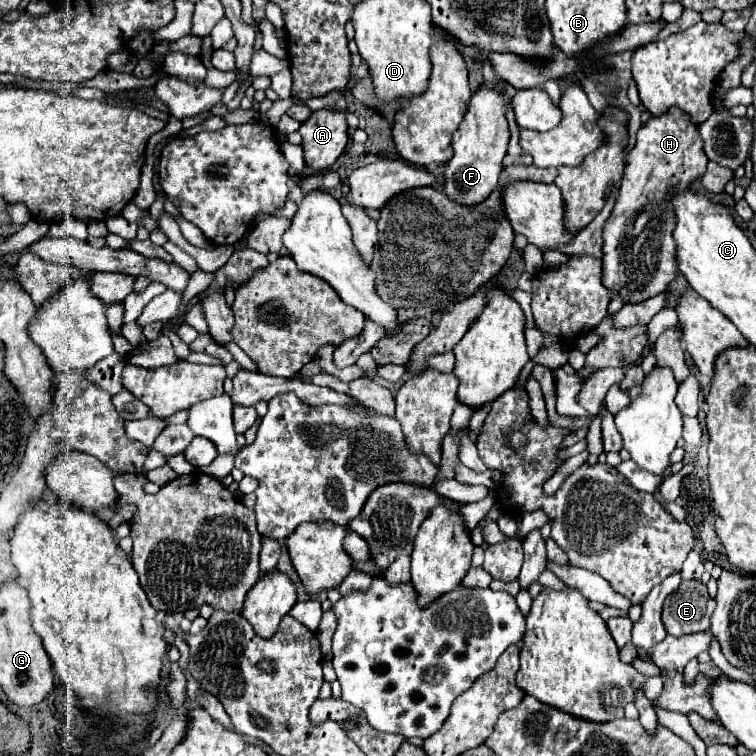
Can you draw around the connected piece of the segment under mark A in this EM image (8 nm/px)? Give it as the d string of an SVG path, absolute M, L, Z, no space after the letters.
M322 108L312 112L298 132L302 134L304 162L312 170L330 168L348 144L348 124L340 110Z

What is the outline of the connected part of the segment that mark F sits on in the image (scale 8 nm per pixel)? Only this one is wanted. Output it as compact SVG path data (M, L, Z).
M486 84L470 98L470 108L452 138L454 156L444 168L444 192L452 202L458 202L460 206L476 206L478 202L484 202L488 194L498 186L502 160L510 140L508 122L504 116L508 104L508 94L502 94L500 90Z

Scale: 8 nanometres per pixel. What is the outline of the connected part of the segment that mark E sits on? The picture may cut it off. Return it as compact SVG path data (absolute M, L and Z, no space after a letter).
M688 580L672 592L662 610L662 622L672 636L684 636L694 632L706 632L710 628L710 616L716 602L708 596L706 584L700 580Z

